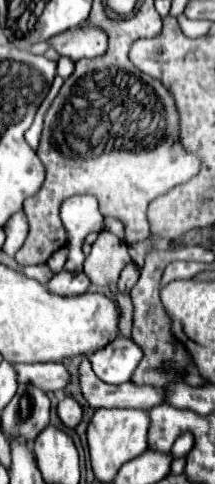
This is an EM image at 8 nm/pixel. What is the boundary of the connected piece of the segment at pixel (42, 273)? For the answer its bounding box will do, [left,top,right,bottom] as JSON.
[24,265,54,285]

